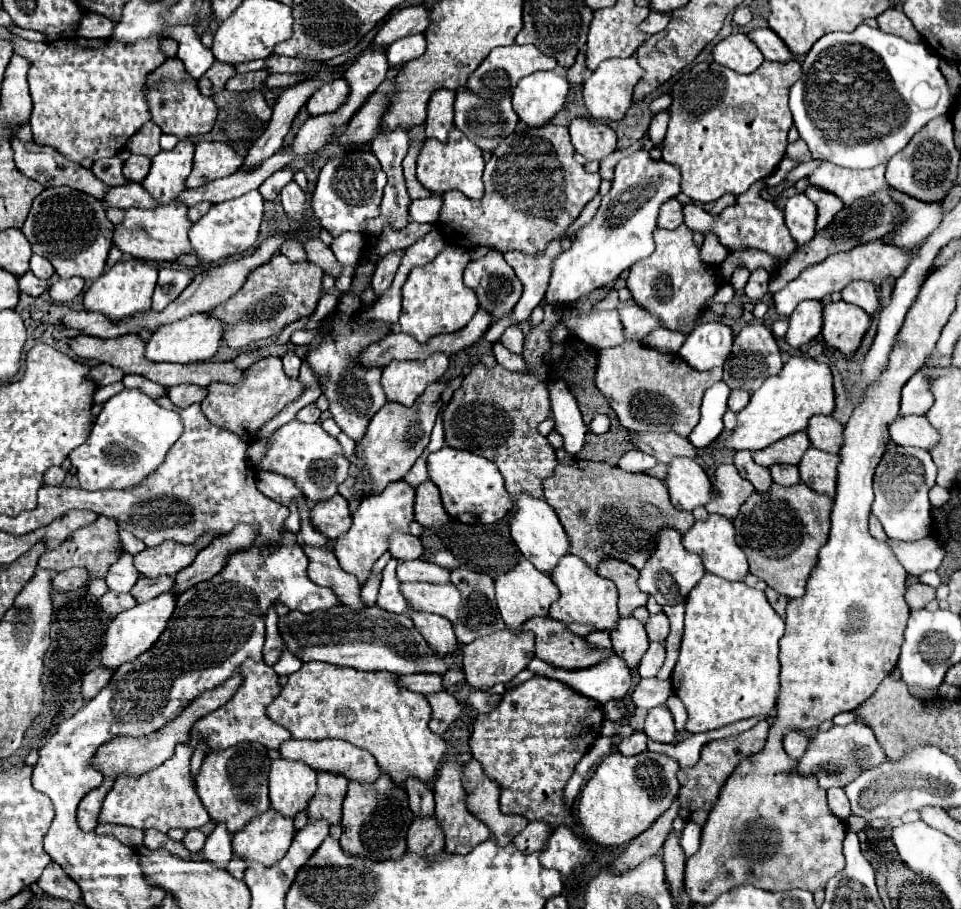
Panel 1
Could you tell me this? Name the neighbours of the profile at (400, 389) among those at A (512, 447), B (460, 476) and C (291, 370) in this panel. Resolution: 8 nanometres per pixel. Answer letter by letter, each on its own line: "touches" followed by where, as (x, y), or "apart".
A: apart
B: apart
C: apart

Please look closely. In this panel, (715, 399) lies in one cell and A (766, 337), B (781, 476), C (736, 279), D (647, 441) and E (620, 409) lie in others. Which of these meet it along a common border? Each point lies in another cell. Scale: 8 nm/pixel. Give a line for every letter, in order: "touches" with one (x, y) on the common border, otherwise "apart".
A: touches (727, 385)
B: apart
C: apart
D: touches (692, 442)
E: touches (700, 406)

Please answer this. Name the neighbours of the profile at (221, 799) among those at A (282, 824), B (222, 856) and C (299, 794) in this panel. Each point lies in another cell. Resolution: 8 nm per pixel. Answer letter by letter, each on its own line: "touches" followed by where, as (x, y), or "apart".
A: touches (250, 820)
B: touches (226, 827)
C: touches (268, 784)

